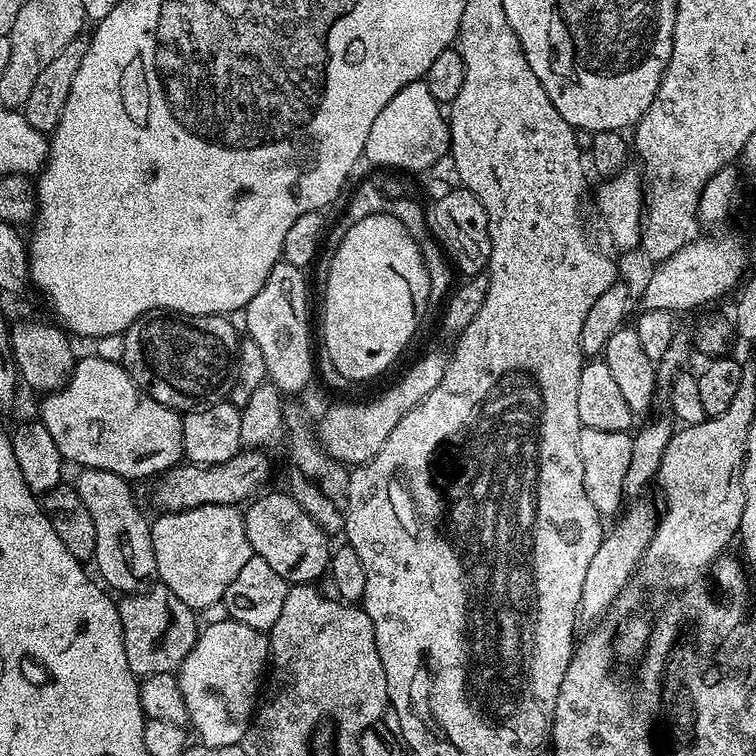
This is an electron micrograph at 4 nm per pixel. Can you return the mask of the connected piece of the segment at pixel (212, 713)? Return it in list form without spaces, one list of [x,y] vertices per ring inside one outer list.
[[[231,618],[203,625],[195,646],[178,669],[188,724],[195,735],[200,735],[201,745],[213,748],[243,741],[258,704],[256,687],[261,687],[269,660],[270,640],[261,629]]]

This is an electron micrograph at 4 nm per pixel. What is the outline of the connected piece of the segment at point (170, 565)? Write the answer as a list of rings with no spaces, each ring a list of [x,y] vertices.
[[[207,504],[197,508],[188,508],[184,512],[164,512],[157,520],[151,521],[154,562],[159,583],[169,588],[186,606],[201,610],[211,603],[223,601],[226,590],[234,578],[238,578],[242,566],[250,562],[253,550],[250,538],[246,536],[244,513],[239,507],[231,504]]]

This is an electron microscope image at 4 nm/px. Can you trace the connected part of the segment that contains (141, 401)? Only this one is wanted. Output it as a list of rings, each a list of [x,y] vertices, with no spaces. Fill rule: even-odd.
[[[93,354],[77,359],[72,375],[58,392],[49,392],[40,404],[38,419],[50,430],[50,438],[54,438],[54,446],[58,446],[61,457],[65,461],[80,464],[81,469],[97,468],[110,470],[129,481],[137,482],[143,476],[159,477],[181,463],[184,454],[184,421],[181,413],[174,408],[162,406],[154,398],[150,398],[134,383],[124,369],[123,363],[104,361]]]

